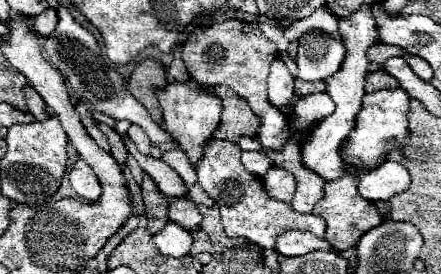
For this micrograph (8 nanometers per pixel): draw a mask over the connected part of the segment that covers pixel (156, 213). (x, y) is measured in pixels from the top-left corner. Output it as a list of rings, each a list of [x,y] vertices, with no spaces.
[[[143,174],[141,194],[143,194],[143,204],[145,204],[145,216],[147,216],[149,234],[157,234],[169,222],[169,218],[167,218],[169,200],[163,198],[159,188],[155,186],[155,182],[147,174]]]

